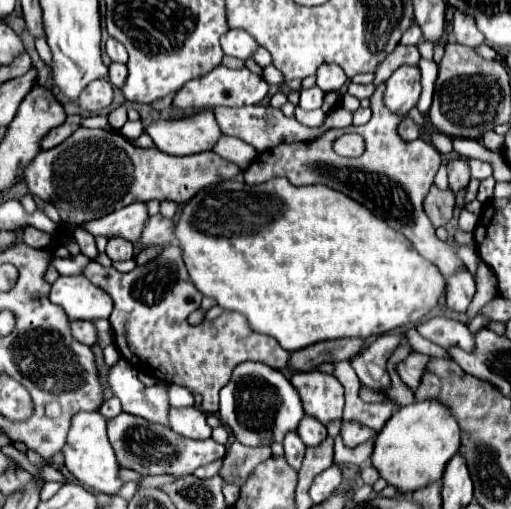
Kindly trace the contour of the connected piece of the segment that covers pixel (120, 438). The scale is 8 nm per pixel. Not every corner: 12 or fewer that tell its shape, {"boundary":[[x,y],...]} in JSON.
{"boundary":[[129,413],[107,421],[119,465],[183,477],[223,459],[193,441]]}

